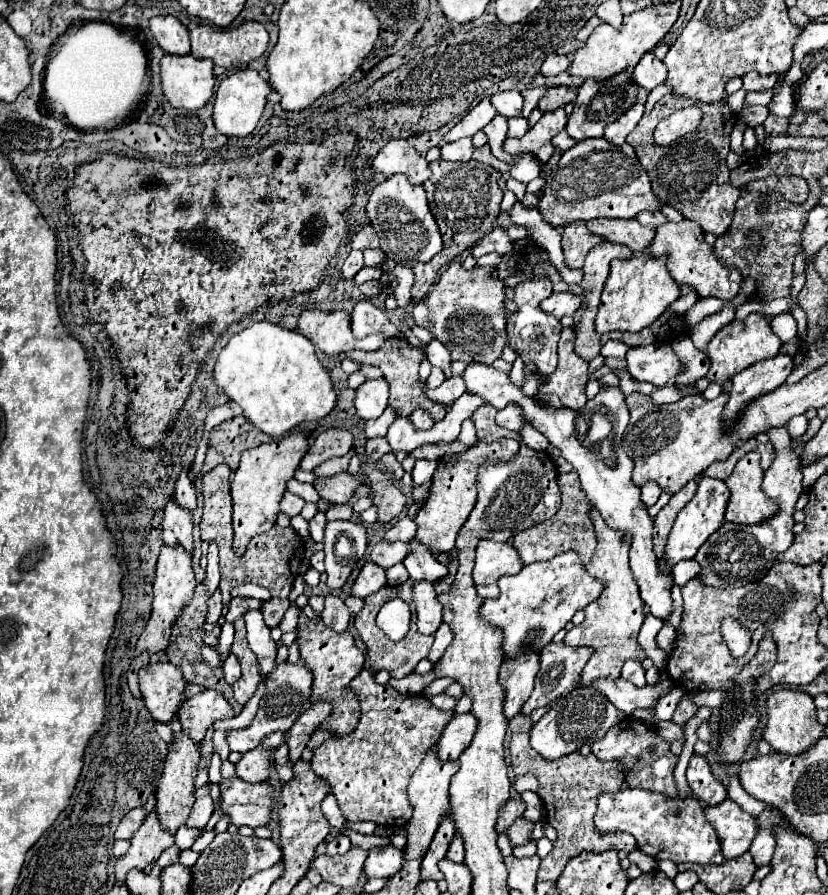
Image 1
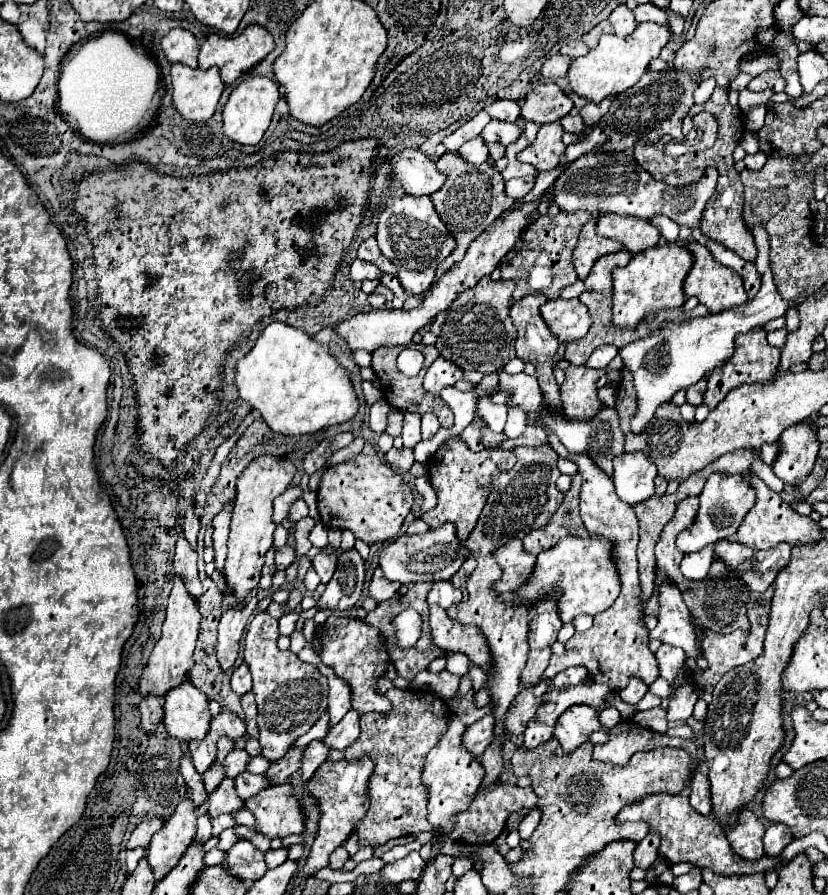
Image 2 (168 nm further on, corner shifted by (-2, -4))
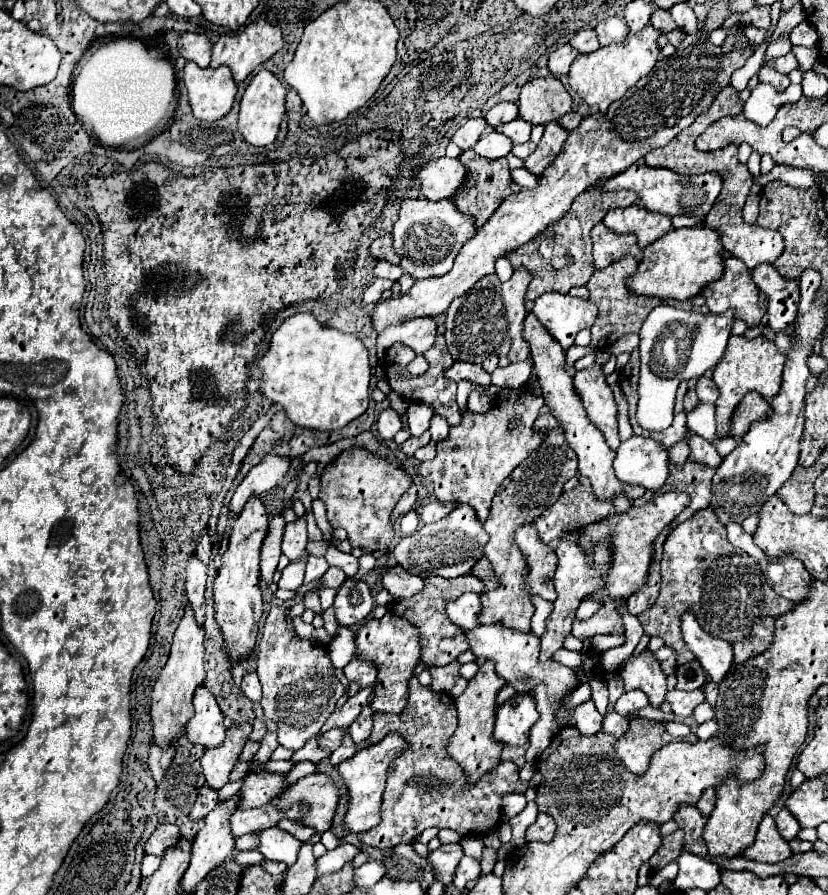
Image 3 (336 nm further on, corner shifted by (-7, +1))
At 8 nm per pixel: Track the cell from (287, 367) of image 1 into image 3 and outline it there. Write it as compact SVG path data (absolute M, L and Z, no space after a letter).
M311 314L287 318L271 336L267 352L259 358L261 392L283 406L293 424L309 430L339 430L359 418L369 406L367 348L353 334L319 324Z

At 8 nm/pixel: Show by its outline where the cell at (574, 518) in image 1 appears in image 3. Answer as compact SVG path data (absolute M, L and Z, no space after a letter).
M579 476L579 484L561 494L561 500L547 508L535 522L537 534L545 544L557 540L563 532L571 528L581 528L585 524L603 520L613 512L613 504L601 504L601 500L593 500L593 490L589 480Z

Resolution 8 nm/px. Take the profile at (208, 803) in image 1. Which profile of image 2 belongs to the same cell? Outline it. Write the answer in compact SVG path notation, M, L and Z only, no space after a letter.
M226 777L220 783L220 787L214 793L210 793L206 811L208 811L210 817L216 817L216 815L222 815L222 813L234 813L234 811L240 811L240 809L244 809L244 801L238 797L238 793L234 789L234 779Z

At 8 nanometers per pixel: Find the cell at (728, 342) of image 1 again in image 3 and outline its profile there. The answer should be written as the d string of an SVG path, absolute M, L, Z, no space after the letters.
M731 336L729 338L729 348L725 352L725 360L721 360L721 364L713 370L713 380L719 388L719 398L715 402L715 406L717 406L717 412L715 412L717 436L721 436L721 438L727 436L729 418L731 418L735 406L745 396L745 392L755 390L765 398L773 398L779 392L783 364L785 364L785 356L777 350L775 342L765 336L757 336L753 340L749 340L745 336Z

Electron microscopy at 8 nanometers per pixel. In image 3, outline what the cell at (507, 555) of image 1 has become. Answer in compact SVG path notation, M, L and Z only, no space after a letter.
M525 524L517 530L515 544L519 546L527 562L527 590L553 602L553 572L557 568L555 552L547 544L541 544L541 540L537 540L537 530L533 524Z

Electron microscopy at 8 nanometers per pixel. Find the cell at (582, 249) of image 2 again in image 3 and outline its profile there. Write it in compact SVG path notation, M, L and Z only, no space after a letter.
M597 224L591 230L593 240L593 268L601 270L607 268L613 260L619 260L621 256L633 256L641 260L643 250L637 246L637 238L633 234L615 234L607 226Z

